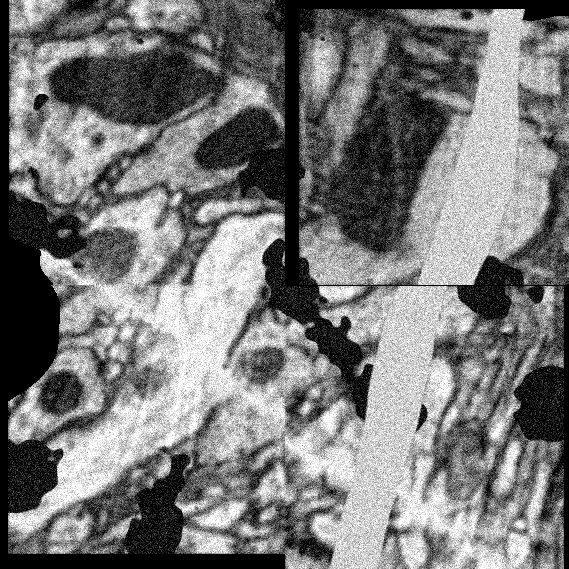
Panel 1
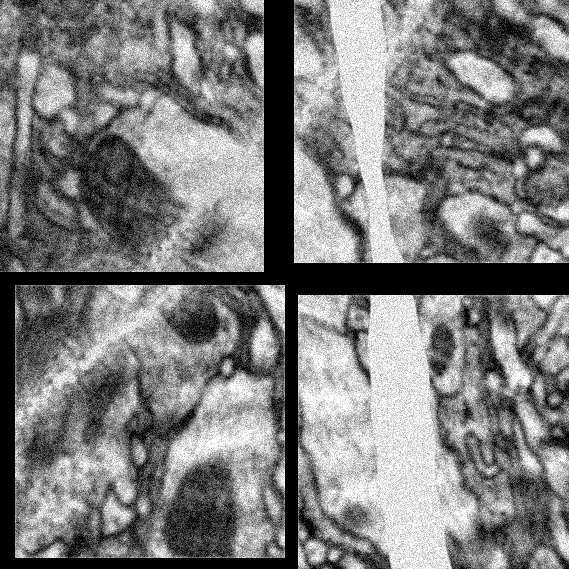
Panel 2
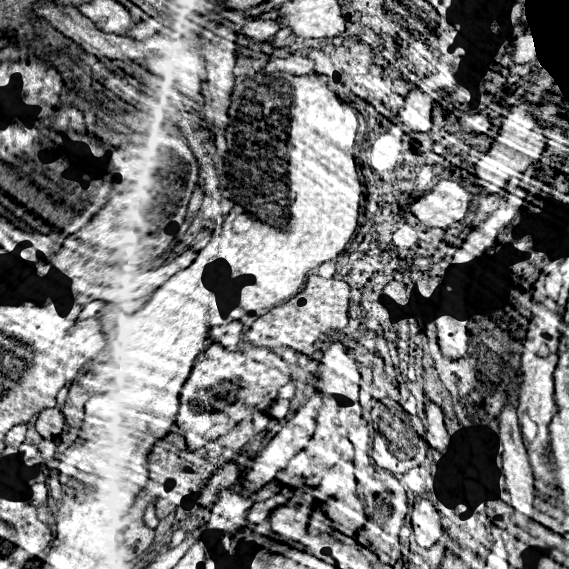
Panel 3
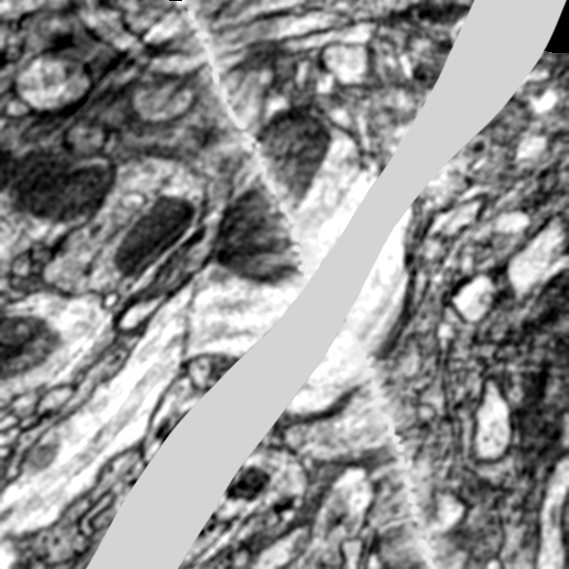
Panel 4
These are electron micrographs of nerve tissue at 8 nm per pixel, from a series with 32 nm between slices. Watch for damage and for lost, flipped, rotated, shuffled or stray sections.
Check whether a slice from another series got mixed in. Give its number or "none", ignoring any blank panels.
none

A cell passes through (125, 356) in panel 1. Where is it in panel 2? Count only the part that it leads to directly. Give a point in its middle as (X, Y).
(317, 548)

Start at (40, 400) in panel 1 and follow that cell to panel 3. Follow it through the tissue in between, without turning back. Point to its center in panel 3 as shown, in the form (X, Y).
(2, 532)

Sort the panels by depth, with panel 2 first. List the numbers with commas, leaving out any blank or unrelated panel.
2, 4, 3, 1

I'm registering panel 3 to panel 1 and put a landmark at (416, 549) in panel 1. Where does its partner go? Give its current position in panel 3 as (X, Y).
(351, 511)

